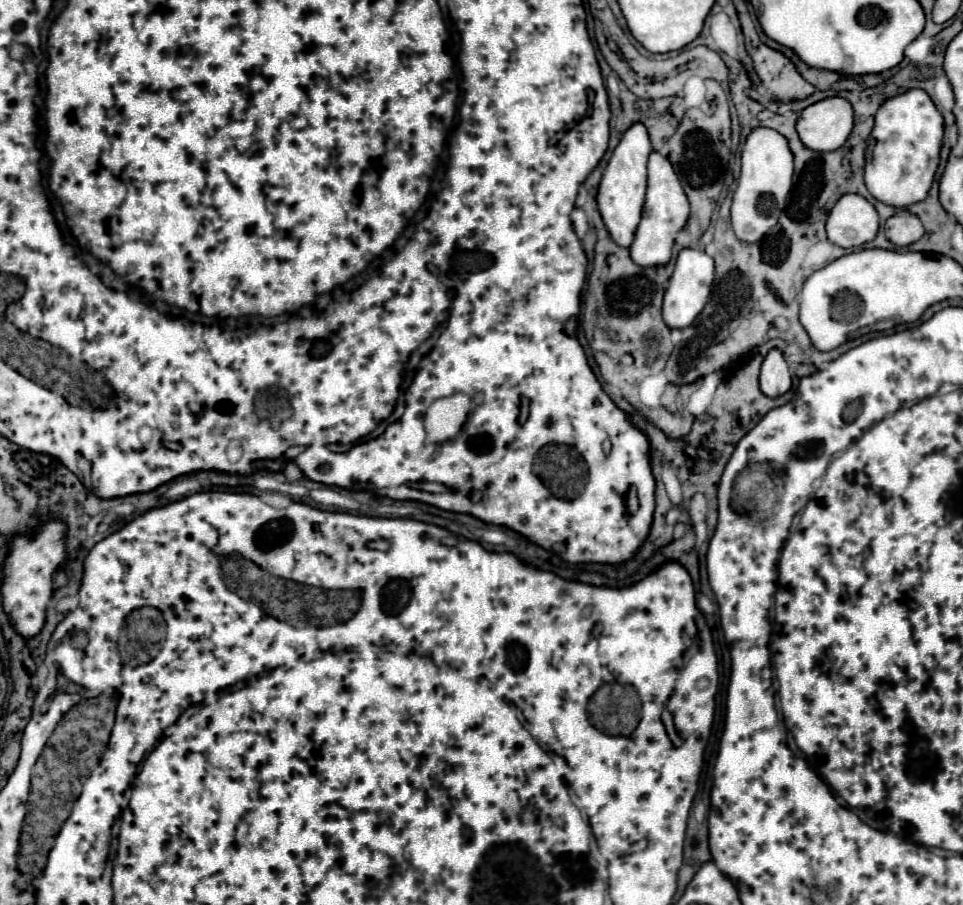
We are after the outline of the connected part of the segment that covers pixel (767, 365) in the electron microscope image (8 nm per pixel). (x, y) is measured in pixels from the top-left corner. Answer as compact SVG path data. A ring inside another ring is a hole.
M770 349L768 355L764 357L762 369L760 369L760 389L764 395L768 397L776 397L782 395L790 389L792 385L792 377L790 377L790 369L788 363L782 355L780 349Z

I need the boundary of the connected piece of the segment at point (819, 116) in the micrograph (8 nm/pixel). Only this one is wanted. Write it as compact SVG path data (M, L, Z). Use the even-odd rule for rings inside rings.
M826 97L806 107L796 123L802 143L814 151L834 151L852 131L852 107L844 97Z

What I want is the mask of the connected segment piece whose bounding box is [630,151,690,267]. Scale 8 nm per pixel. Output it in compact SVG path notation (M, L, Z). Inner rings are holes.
M652 151L648 157L648 191L646 191L646 203L642 209L642 219L638 223L638 229L634 233L634 241L630 245L630 253L634 263L642 267L656 267L666 265L672 257L672 245L678 235L678 231L686 225L688 219L688 199L680 185L678 175L674 173L668 157L660 155L658 151Z

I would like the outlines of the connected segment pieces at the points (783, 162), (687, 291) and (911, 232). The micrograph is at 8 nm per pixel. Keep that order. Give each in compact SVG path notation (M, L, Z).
M768 127L752 129L742 149L742 171L730 209L732 229L738 235L738 239L746 239L752 243L754 239L762 239L762 235L766 235L766 231L774 227L786 205L786 197L792 187L792 175L794 155L788 147L786 137Z
M682 249L676 257L676 267L668 281L668 289L664 293L662 315L666 325L678 327L678 329L688 327L706 305L712 281L714 281L714 259L706 255L702 249Z
M908 211L892 215L886 221L886 239L898 247L906 247L924 235L920 219Z

